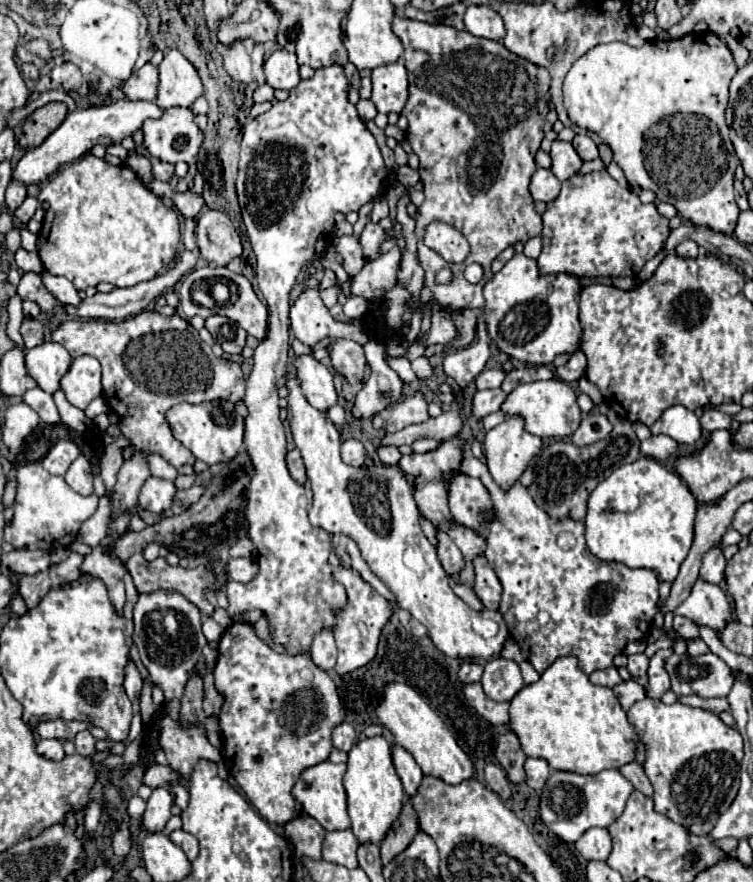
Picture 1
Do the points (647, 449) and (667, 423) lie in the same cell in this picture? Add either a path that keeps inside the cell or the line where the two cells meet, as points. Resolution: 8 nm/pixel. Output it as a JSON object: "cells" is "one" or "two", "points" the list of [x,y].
{"cells":"two","points":[[652,435],[668,435],[669,437],[671,437],[671,439],[675,439],[675,441],[677,441],[677,443],[680,443],[682,446]]}

